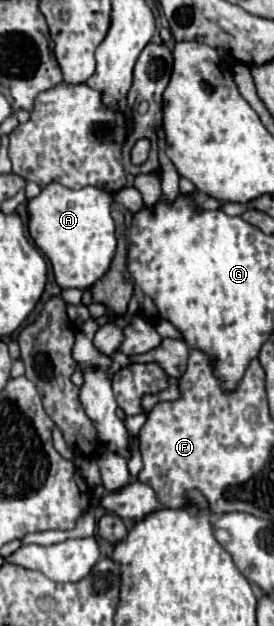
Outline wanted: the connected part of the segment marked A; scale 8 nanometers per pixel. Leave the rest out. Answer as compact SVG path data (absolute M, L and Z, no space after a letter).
M61 183L47 185L39 197L29 199L29 233L35 245L47 255L55 281L61 289L89 289L105 271L109 271L115 249L115 223L111 217L113 195L99 187L73 191Z

